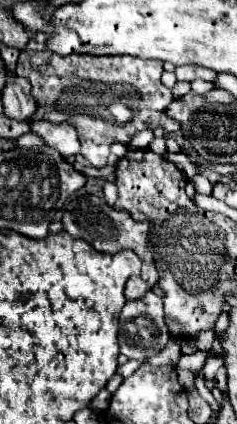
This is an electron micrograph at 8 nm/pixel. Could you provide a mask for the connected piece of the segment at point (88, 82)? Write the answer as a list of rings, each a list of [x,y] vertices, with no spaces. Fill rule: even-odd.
[[[32,33],[28,43],[32,45],[26,45],[20,51],[16,75],[26,77],[32,83],[32,93],[38,101],[38,111],[34,113],[32,121],[50,119],[56,123],[68,121],[70,125],[74,125],[80,133],[82,147],[88,149],[84,151],[84,159],[92,167],[102,169],[106,165],[110,145],[114,141],[126,145],[134,137],[134,133],[142,129],[164,127],[168,133],[180,131],[178,121],[166,117],[166,107],[174,101],[174,95],[168,87],[160,83],[162,61],[130,57],[130,55],[62,57],[46,49],[44,33]],[[62,105],[66,105],[64,111]],[[76,107],[96,107],[96,109],[76,109]],[[82,113],[90,117],[78,117]]]

